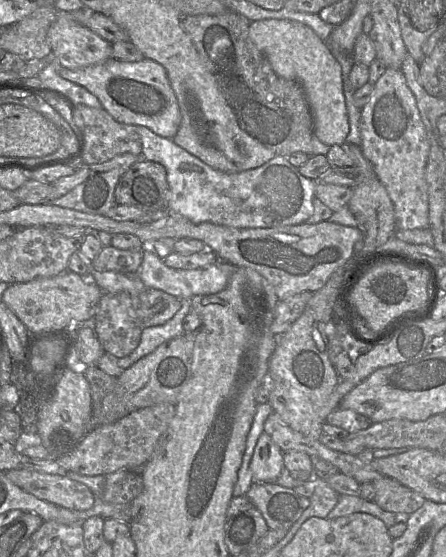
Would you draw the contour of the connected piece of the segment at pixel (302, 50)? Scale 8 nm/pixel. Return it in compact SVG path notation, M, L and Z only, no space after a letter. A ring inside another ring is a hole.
M264 19L249 24L249 38L266 57L274 72L282 78L296 80L302 86L313 117L313 133L328 146L343 145L349 133L347 109L343 93L341 66L324 41L308 26L288 19Z

